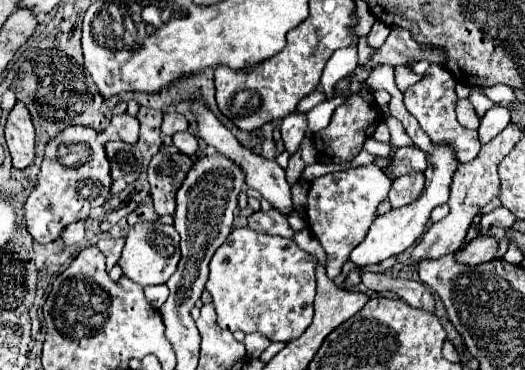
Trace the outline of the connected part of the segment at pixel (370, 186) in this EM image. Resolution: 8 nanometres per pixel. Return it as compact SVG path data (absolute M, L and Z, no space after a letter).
M377 162L331 172L311 182L307 192L305 218L309 222L313 236L319 240L319 244L327 252L329 278L339 276L345 260L349 258L349 252L363 240L363 236L367 236L367 228L377 218L377 208L387 198L391 184L393 184L391 178L387 178L387 174Z

